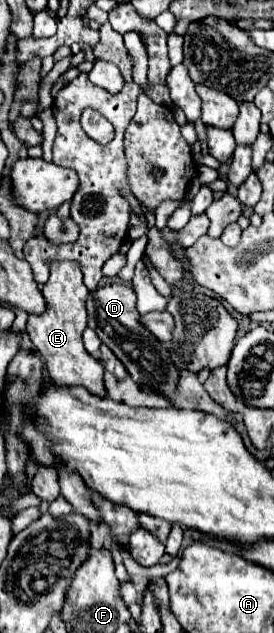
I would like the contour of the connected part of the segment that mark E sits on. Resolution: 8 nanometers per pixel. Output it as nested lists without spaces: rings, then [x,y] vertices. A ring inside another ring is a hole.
[[[49,262],[51,276],[43,286],[43,298],[47,302],[47,310],[43,314],[29,314],[27,334],[33,346],[45,360],[45,366],[51,374],[51,380],[57,386],[85,386],[89,392],[97,396],[105,396],[103,386],[103,364],[89,356],[83,346],[83,330],[87,328],[87,286],[83,286],[83,272],[79,262]]]

